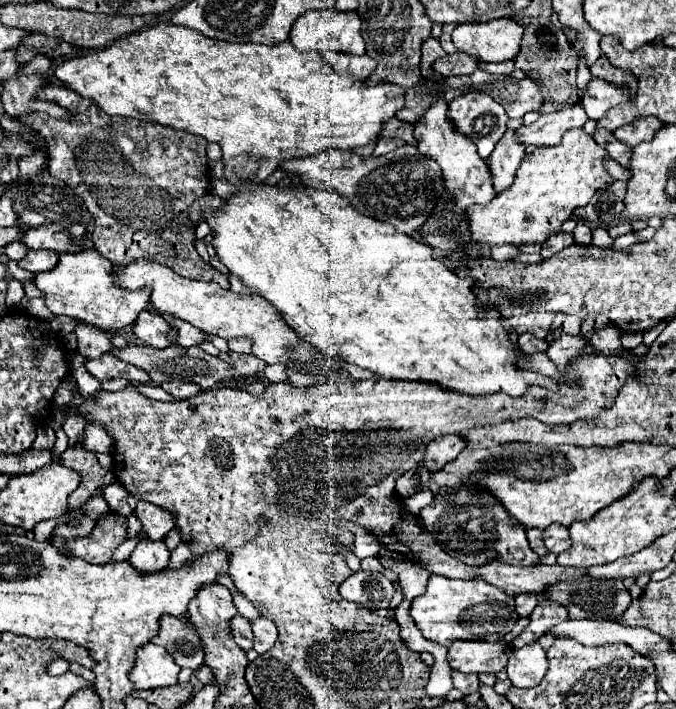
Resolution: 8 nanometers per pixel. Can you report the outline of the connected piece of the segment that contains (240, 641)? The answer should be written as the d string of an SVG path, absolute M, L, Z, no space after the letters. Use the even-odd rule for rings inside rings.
M243 615L233 617L231 625L233 625L233 635L235 635L237 645L239 645L243 651L253 649L253 631L251 631L251 623L249 623L249 619L243 617Z

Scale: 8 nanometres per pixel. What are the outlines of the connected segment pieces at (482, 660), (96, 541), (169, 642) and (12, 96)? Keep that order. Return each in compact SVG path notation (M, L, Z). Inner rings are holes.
M453 641L447 661L461 673L497 673L505 669L511 647L489 641Z
M111 513L107 517L103 515L89 535L63 539L59 553L65 557L91 561L93 565L103 565L111 561L113 551L123 541L127 541L127 517Z
M161 617L161 629L157 637L151 639L155 645L165 647L181 667L197 669L203 665L205 651L201 647L201 637L191 621L181 621L179 617Z
M37 55L33 61L23 65L13 81L3 83L3 107L13 117L27 117L35 111L45 111L49 117L55 119L67 119L69 109L57 105L55 101L41 101L37 99L37 93L49 85L45 79L51 69L51 61L45 55Z

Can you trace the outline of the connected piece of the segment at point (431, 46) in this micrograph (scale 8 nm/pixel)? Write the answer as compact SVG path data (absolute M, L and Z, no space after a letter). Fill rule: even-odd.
M429 37L429 39L425 39L423 41L423 47L421 47L421 75L423 77L427 77L427 75L431 75L431 71L433 71L433 61L435 59L439 59L439 57L443 57L445 55L445 51L443 51L443 47L441 47L441 43L439 43L439 39L437 37Z

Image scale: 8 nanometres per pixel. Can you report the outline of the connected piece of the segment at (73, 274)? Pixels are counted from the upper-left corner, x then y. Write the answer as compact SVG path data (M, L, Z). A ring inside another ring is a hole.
M87 249L79 253L61 253L55 269L35 275L35 285L45 293L45 305L55 315L87 321L101 329L123 329L135 323L137 315L147 307L149 287L129 291L113 279L117 279L115 265L101 257L95 249Z

